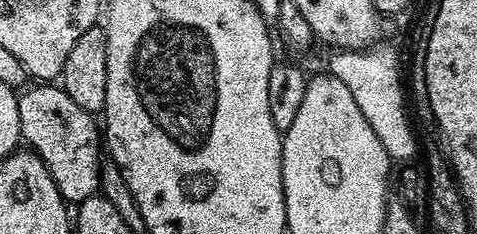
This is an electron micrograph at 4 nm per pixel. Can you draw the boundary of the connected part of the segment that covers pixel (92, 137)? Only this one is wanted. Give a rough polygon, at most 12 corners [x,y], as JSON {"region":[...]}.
{"region":[[61,86],[17,93],[22,140],[62,199],[99,191],[99,121]]}

